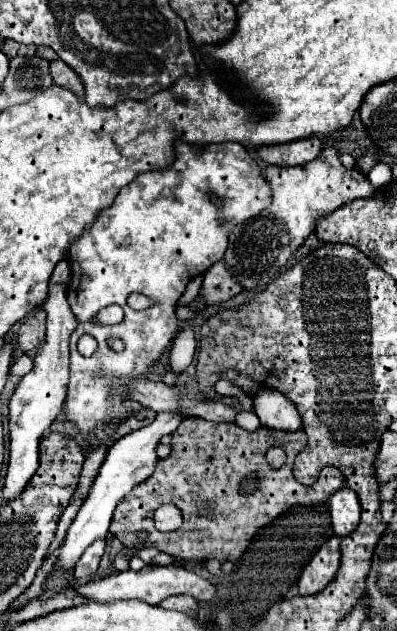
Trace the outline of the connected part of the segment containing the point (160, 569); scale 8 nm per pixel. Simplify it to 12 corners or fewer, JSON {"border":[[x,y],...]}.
{"border":[[146,566],[76,586],[94,602],[160,604],[192,594],[206,604],[216,588],[180,566]]}

